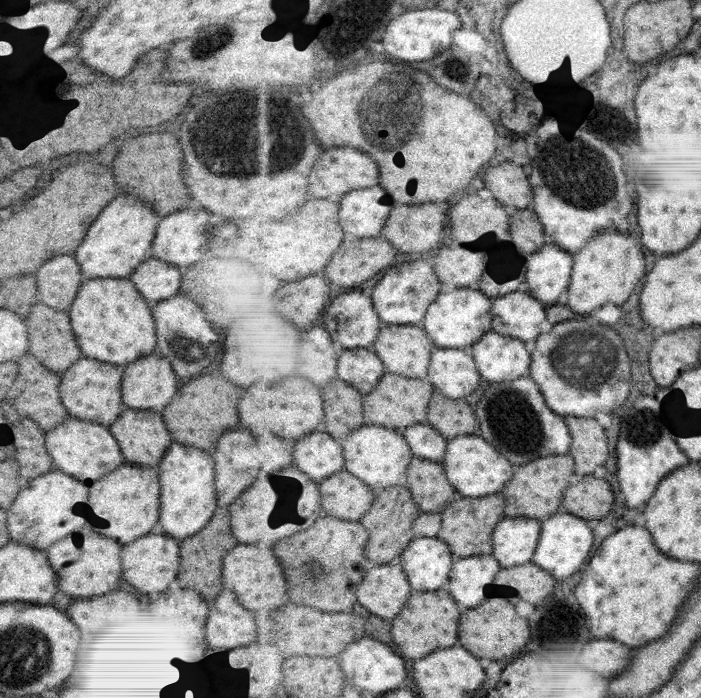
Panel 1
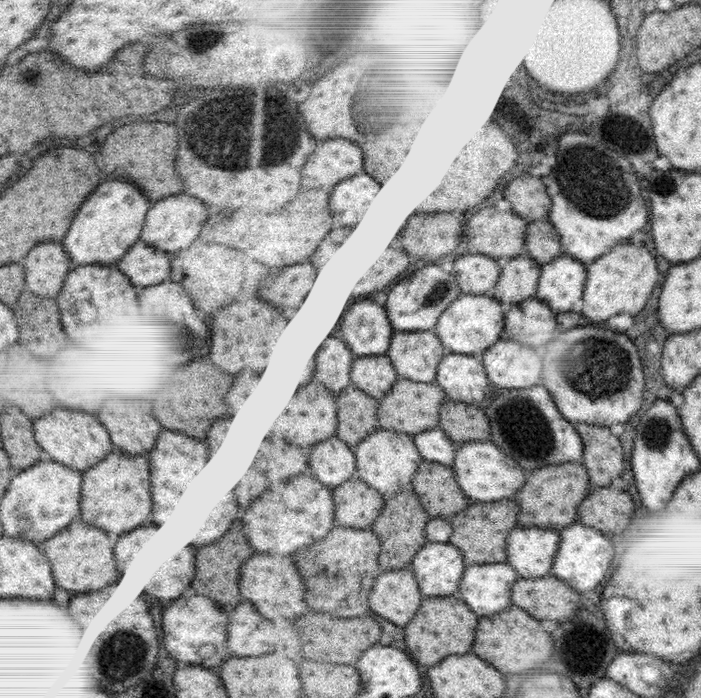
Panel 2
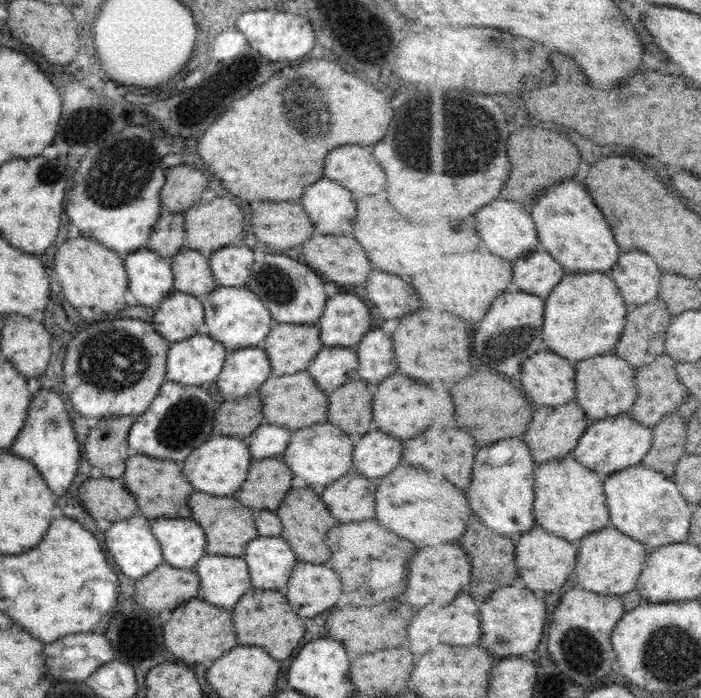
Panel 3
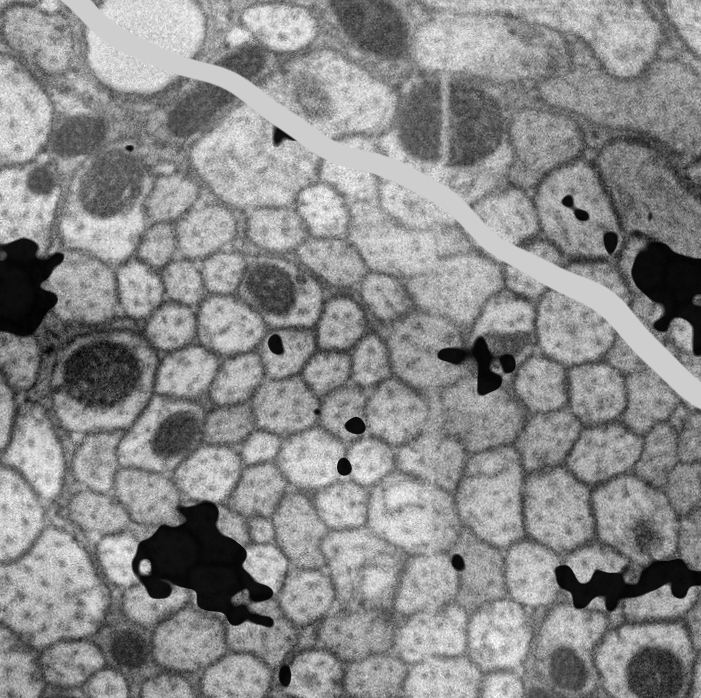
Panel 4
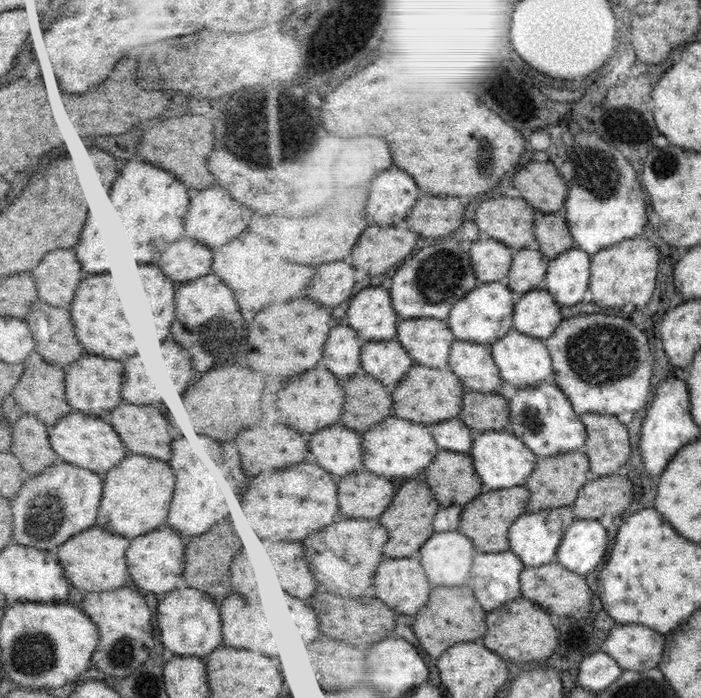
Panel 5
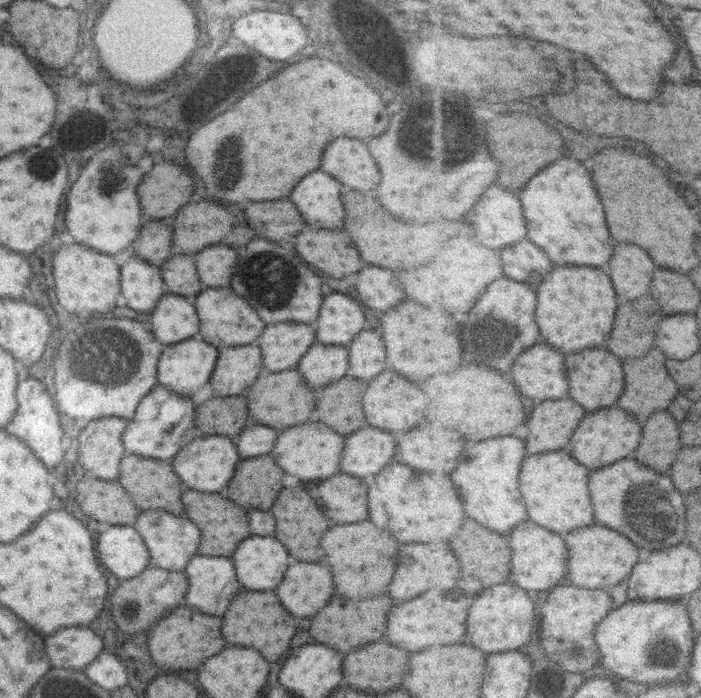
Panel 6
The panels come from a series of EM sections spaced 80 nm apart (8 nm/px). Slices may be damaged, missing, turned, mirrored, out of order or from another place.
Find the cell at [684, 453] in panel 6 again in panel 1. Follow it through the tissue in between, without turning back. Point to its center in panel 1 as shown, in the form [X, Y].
[0, 483]

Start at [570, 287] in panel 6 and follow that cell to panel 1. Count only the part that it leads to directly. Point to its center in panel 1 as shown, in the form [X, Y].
[112, 325]

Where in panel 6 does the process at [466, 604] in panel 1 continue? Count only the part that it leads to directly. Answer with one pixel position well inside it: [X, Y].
[212, 582]

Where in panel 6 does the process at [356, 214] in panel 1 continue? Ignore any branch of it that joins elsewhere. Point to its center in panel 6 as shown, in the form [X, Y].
[316, 196]

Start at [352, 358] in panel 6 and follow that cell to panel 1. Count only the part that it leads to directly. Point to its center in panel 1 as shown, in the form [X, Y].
[318, 359]

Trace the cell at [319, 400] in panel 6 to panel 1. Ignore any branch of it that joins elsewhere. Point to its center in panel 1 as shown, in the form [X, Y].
[344, 406]

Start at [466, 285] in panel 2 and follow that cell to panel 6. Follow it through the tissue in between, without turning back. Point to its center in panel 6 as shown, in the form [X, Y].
[214, 264]

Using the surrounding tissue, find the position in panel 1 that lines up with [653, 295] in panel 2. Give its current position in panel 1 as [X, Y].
[641, 287]

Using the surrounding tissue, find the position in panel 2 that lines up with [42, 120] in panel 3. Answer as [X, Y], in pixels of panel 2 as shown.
[671, 129]

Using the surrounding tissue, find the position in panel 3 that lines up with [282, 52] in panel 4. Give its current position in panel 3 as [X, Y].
[276, 61]

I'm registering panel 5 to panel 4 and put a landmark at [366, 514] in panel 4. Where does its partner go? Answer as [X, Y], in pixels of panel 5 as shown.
[336, 504]

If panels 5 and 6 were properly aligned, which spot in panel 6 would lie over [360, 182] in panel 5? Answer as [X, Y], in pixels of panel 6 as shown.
[354, 187]

